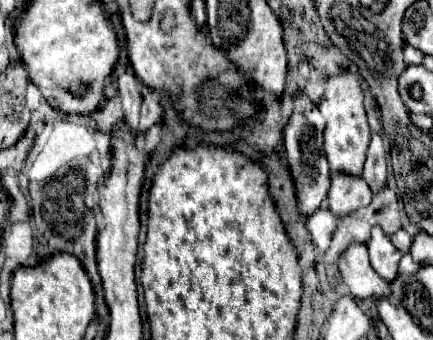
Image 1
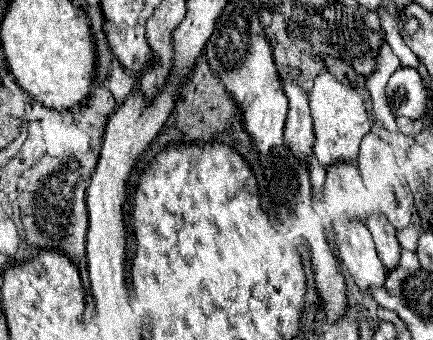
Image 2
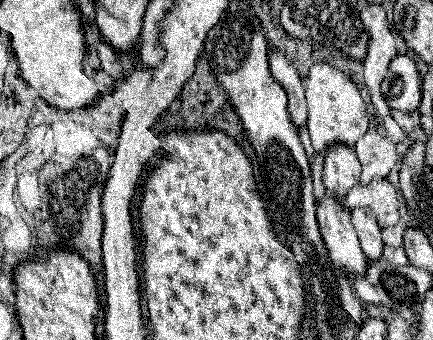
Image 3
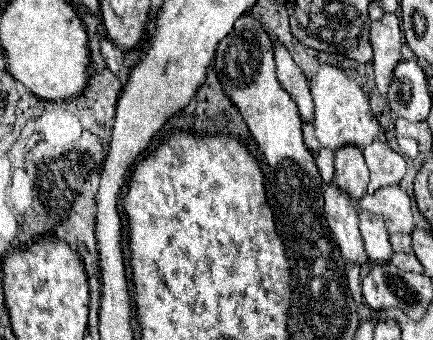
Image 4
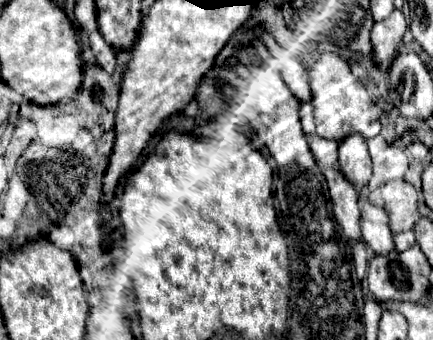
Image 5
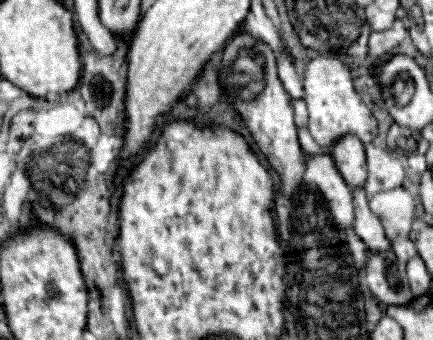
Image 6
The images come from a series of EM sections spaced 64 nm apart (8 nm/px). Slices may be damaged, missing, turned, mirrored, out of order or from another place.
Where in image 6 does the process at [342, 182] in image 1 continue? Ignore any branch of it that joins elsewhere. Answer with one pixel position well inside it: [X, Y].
[350, 157]

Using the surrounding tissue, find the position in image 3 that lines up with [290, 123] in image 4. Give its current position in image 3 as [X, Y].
[281, 116]

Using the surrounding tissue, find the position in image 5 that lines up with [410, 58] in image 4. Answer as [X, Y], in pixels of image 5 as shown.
[413, 52]

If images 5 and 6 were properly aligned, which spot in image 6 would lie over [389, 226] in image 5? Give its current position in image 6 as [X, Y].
[386, 232]

